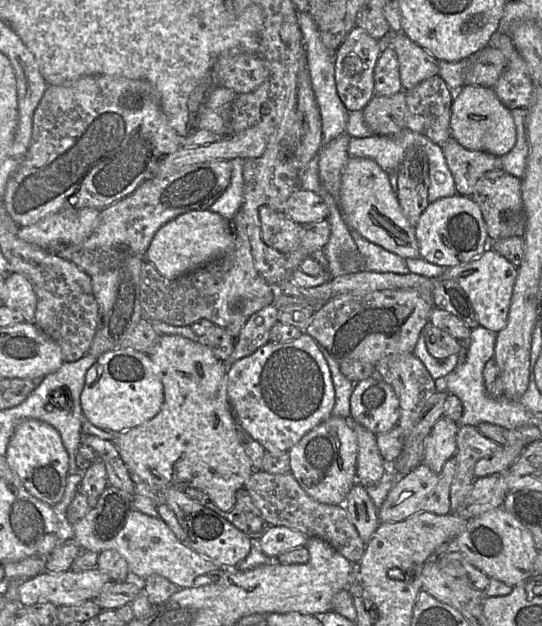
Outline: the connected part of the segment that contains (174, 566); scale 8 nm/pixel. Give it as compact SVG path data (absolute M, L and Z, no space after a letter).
M132 506L120 532L114 538L104 540L95 533L96 515L96 508L89 508L86 515L72 526L72 537L77 541L82 551L93 551L98 555L104 550L117 551L128 564L132 575L130 580L143 581L149 575L158 574L183 589L193 587L198 577L224 568L211 559L202 557L187 547L185 543L180 542L160 517L151 517Z

